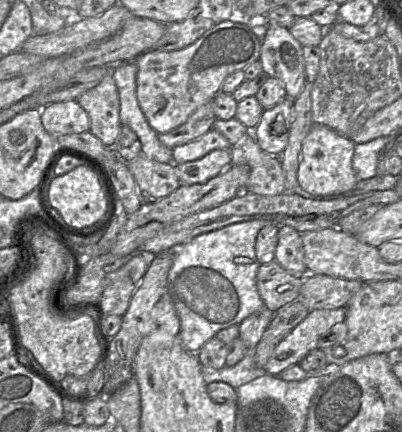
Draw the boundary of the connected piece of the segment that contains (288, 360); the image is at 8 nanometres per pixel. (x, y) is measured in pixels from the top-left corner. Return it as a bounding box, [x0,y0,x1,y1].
[265,308,346,376]

